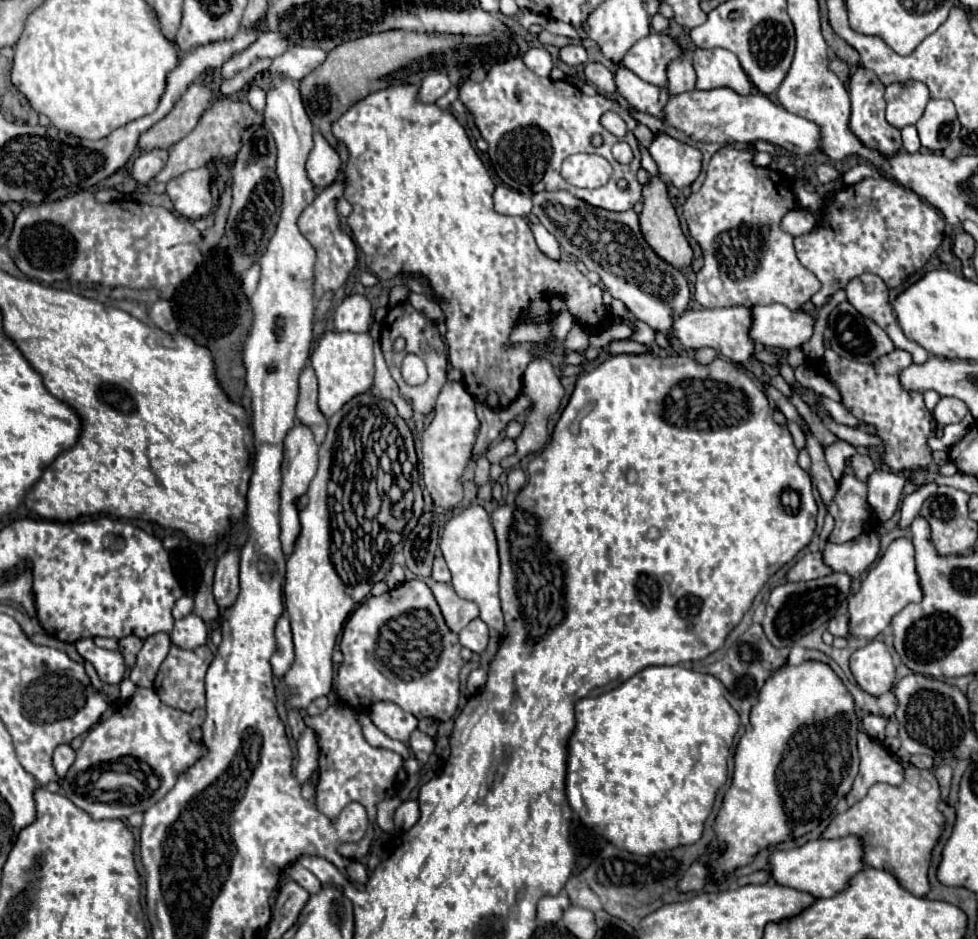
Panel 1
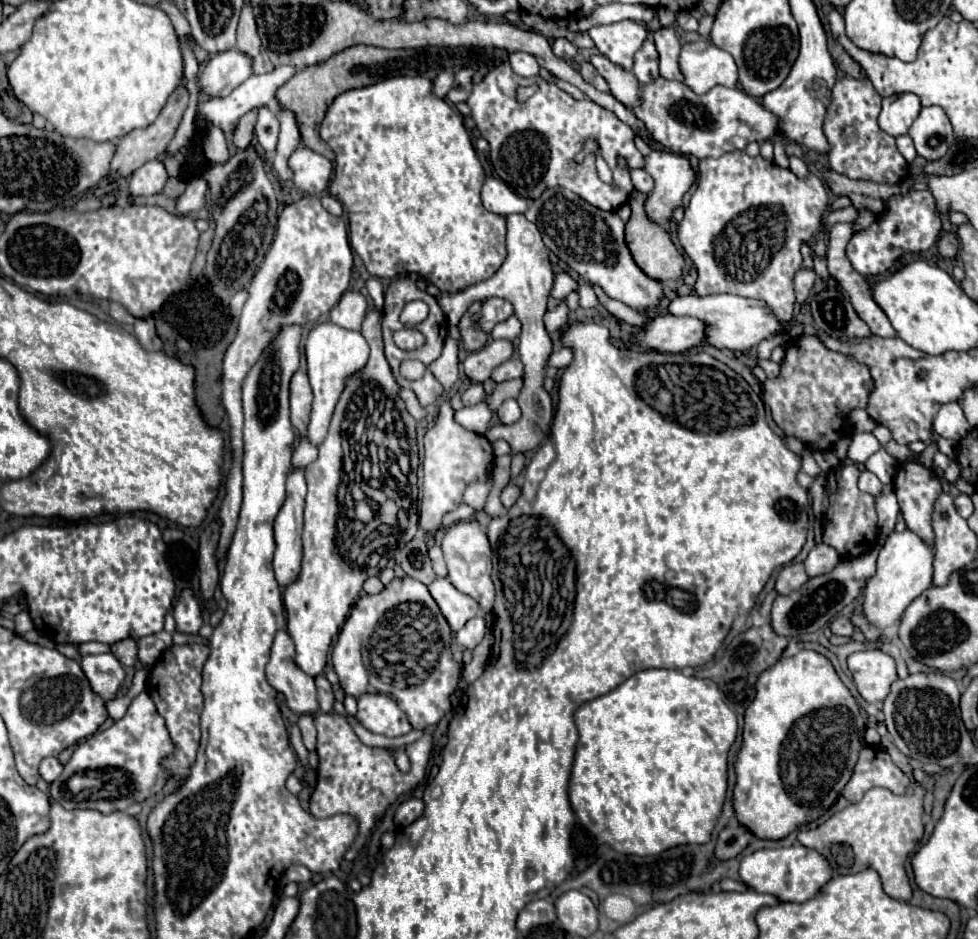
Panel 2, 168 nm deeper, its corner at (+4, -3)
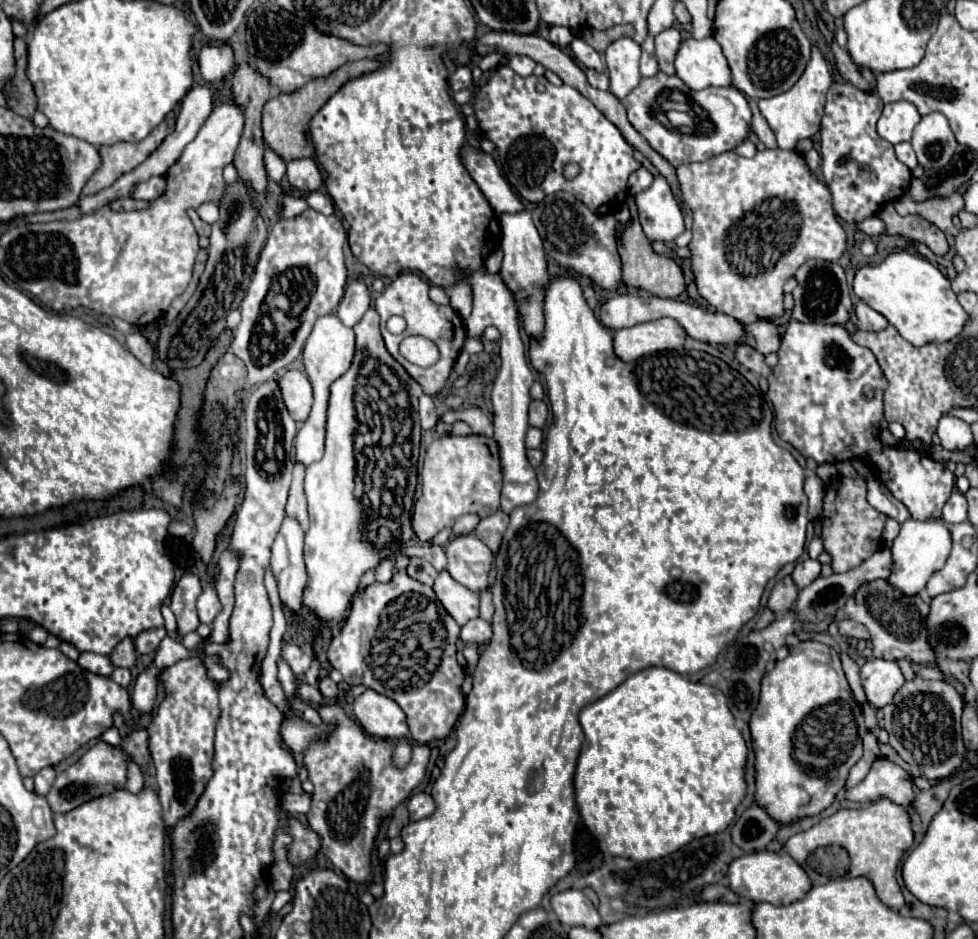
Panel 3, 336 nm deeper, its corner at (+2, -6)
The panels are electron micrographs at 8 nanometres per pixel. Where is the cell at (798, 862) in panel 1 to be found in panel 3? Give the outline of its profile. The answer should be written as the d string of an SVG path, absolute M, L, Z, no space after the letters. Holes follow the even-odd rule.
M757 851L737 857L727 869L727 879L729 889L735 895L753 903L767 901L773 905L789 905L793 901L803 899L805 893L811 889L811 881L807 873L801 869L801 865L795 863L787 853L773 853L773 851Z

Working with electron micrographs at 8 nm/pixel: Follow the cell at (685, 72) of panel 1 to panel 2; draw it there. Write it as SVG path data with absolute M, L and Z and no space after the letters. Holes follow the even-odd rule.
M661 28L655 32L655 46L659 52L659 72L667 80L683 82L683 72L679 68L681 44L673 28Z

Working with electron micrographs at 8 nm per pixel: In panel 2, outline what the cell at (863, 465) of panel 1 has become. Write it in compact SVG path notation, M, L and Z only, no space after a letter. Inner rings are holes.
M863 470L863 472L859 474L859 488L861 488L863 492L867 492L867 494L877 496L877 494L883 490L883 484L879 482L879 478L877 478L873 472Z

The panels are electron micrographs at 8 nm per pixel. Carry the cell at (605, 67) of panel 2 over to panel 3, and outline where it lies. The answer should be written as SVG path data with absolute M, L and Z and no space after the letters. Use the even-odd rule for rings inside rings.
M575 37L575 39L569 43L569 47L573 49L573 55L575 55L575 59L577 59L579 63L583 63L585 67L597 69L597 71L605 71L605 63L603 63L601 55L599 55L593 47L589 47L583 39Z

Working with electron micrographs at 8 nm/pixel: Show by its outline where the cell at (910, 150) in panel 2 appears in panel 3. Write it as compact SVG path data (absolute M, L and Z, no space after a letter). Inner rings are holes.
M899 143L899 145L895 145L895 155L909 169L915 169L917 167L917 157L915 157L915 151L913 151L911 143Z

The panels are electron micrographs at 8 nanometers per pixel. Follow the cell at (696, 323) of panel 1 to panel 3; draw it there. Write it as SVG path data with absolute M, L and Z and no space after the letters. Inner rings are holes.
M669 317L637 323L633 327L619 329L613 335L613 347L621 361L635 361L655 351L681 349L683 341L685 331Z

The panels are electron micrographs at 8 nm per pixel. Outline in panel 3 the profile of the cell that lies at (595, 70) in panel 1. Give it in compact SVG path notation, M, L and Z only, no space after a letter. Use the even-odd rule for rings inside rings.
M587 69L587 81L597 87L597 89L607 89L609 87L609 77L605 73L599 73L599 71L593 71L593 69Z

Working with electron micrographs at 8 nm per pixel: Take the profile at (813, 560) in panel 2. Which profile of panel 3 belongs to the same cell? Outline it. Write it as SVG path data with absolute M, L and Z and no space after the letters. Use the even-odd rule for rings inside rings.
M805 559L803 563L797 563L791 577L793 577L793 583L803 589L807 587L811 581L815 581L821 573L821 563L819 561L813 561L813 559Z

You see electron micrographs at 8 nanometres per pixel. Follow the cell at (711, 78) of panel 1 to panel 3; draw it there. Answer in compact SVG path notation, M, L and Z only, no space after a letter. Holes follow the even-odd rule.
M689 37L681 43L675 57L677 77L691 89L705 89L711 85L731 85L731 71L719 43L713 37L701 41Z

